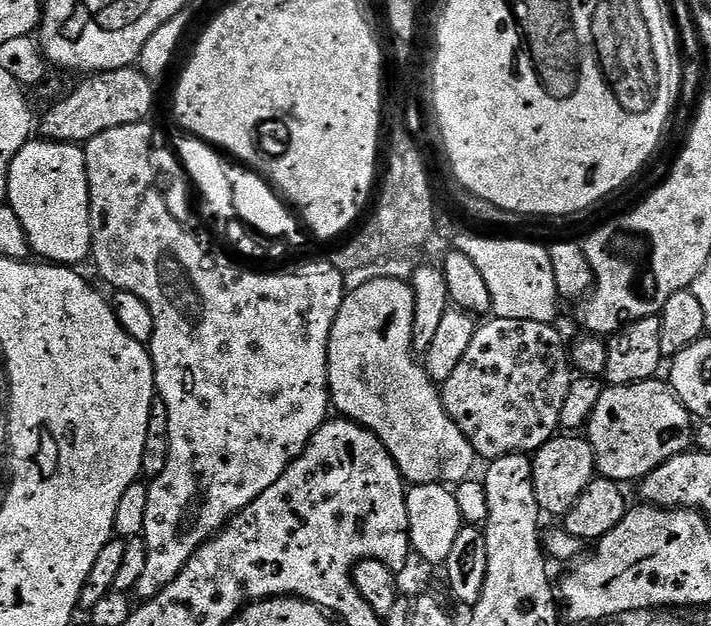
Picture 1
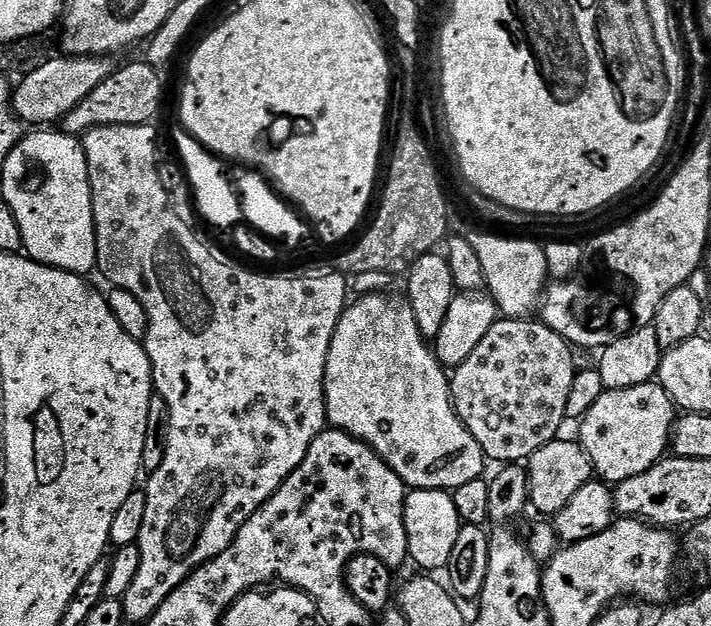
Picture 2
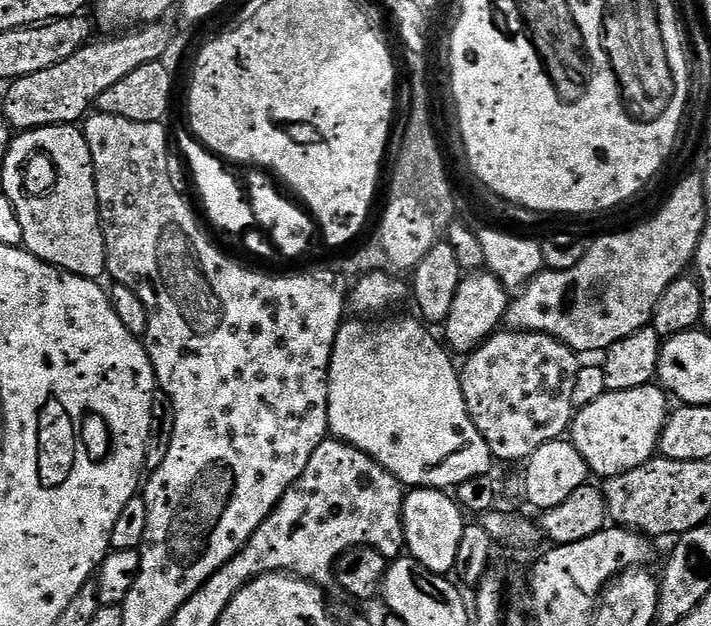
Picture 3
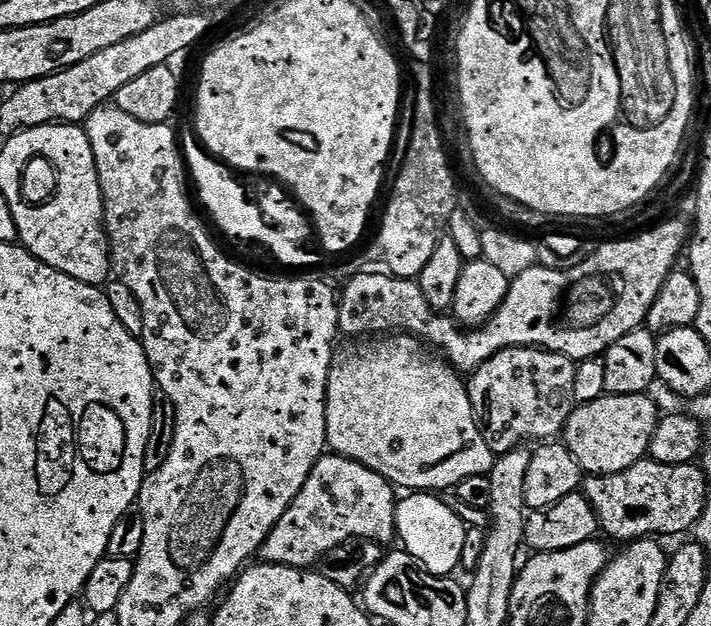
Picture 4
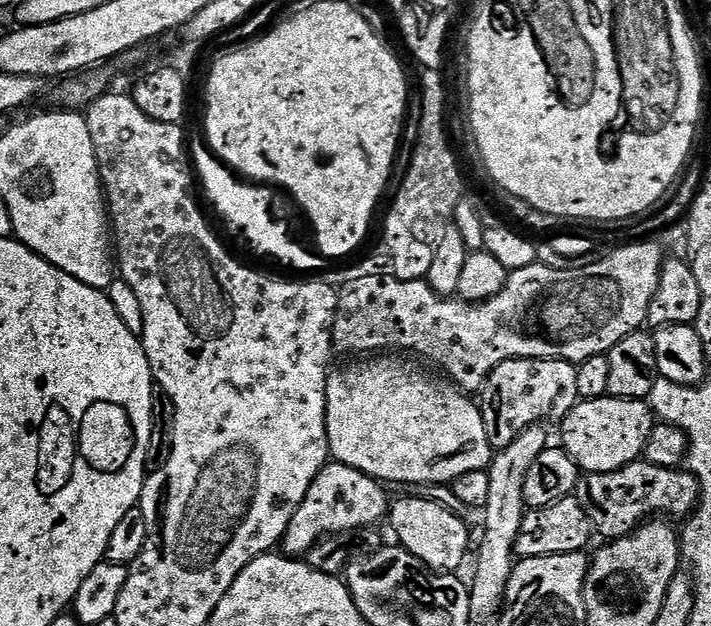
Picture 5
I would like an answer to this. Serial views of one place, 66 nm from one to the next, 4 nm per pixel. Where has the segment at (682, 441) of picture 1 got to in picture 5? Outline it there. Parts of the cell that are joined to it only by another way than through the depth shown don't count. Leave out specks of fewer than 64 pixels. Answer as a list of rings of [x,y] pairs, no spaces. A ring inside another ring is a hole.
[[[606,395],[596,400],[580,400],[562,421],[562,447],[585,473],[617,472],[643,457],[653,423],[654,413],[647,399],[623,400]]]

